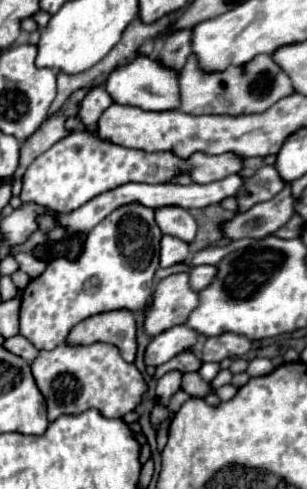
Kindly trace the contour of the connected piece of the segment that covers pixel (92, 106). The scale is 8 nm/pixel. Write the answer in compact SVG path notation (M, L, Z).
M96 84L92 88L92 92L84 98L82 108L80 108L80 122L86 126L86 130L90 130L92 134L96 134L96 130L98 130L98 118L102 116L102 112L110 104L112 104L112 98L104 90L104 86Z

